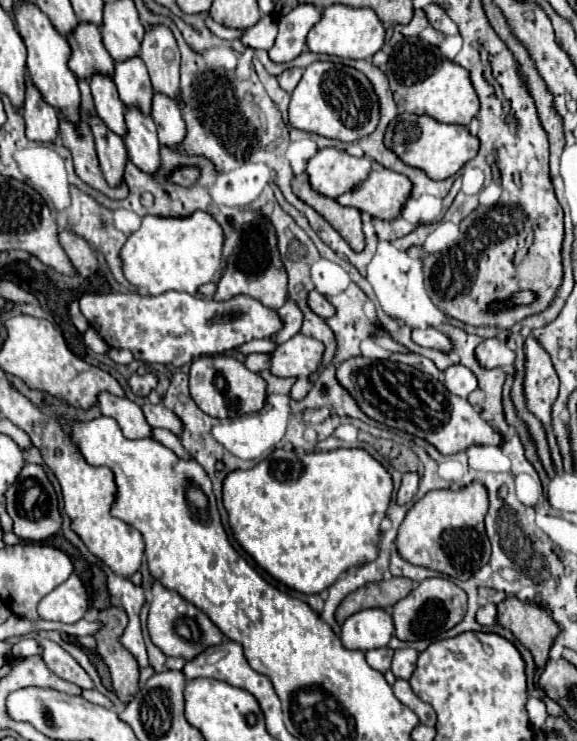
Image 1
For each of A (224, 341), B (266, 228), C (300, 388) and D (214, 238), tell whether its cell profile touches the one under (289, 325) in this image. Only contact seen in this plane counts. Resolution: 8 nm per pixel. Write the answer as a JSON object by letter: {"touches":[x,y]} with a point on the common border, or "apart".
{"A":{"touches":[281,324]},"B":{"touches":[281,305]},"C":"apart","D":"apart"}

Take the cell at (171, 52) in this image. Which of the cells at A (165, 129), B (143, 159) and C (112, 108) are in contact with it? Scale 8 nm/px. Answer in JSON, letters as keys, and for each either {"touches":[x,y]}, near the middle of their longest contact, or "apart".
{"A":{"touches":[168,97]},"B":"apart","C":"apart"}

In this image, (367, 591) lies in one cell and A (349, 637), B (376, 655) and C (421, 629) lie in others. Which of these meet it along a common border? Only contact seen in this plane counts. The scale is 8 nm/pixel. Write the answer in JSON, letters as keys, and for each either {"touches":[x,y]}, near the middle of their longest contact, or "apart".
{"A":{"touches":[365,609]},"B":"apart","C":{"touches":[403,597]}}

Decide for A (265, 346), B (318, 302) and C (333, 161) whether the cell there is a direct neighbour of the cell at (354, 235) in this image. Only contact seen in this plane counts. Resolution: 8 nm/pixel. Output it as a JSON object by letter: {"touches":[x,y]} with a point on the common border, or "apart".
{"A":"apart","B":"apart","C":{"touches":[317,191]}}

